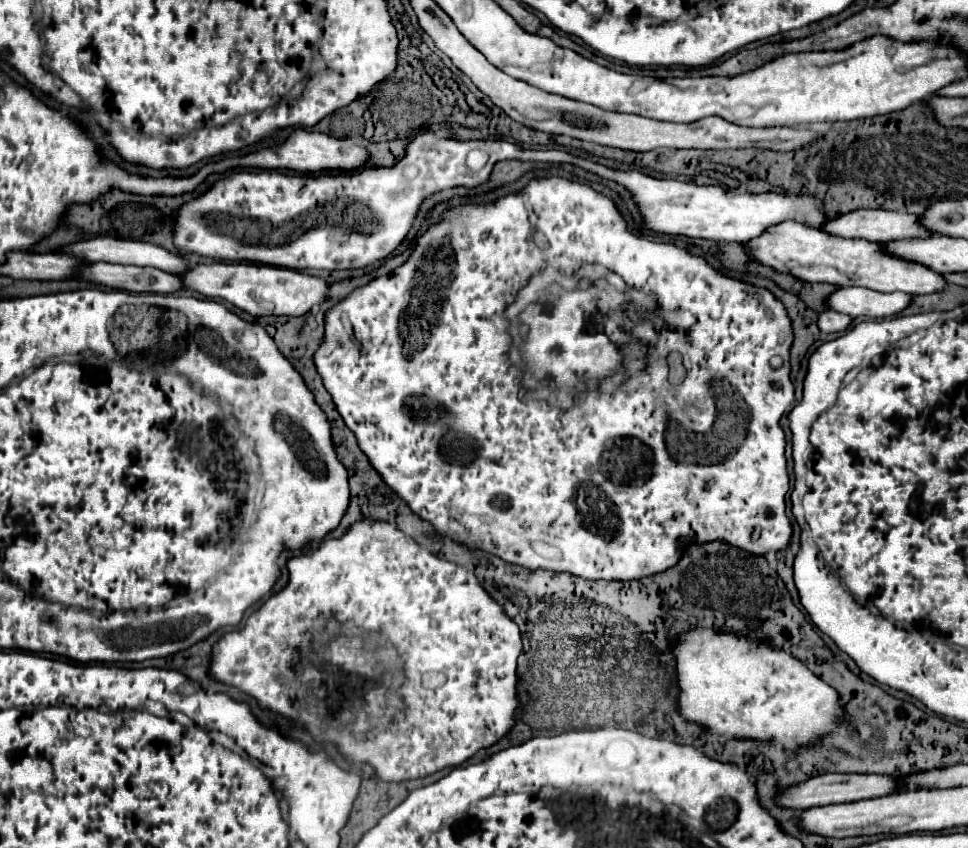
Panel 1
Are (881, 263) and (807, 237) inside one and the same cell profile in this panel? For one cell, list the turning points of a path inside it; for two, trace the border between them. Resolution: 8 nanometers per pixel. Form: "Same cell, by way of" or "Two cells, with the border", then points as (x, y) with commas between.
Same cell, by way of (848, 249)

